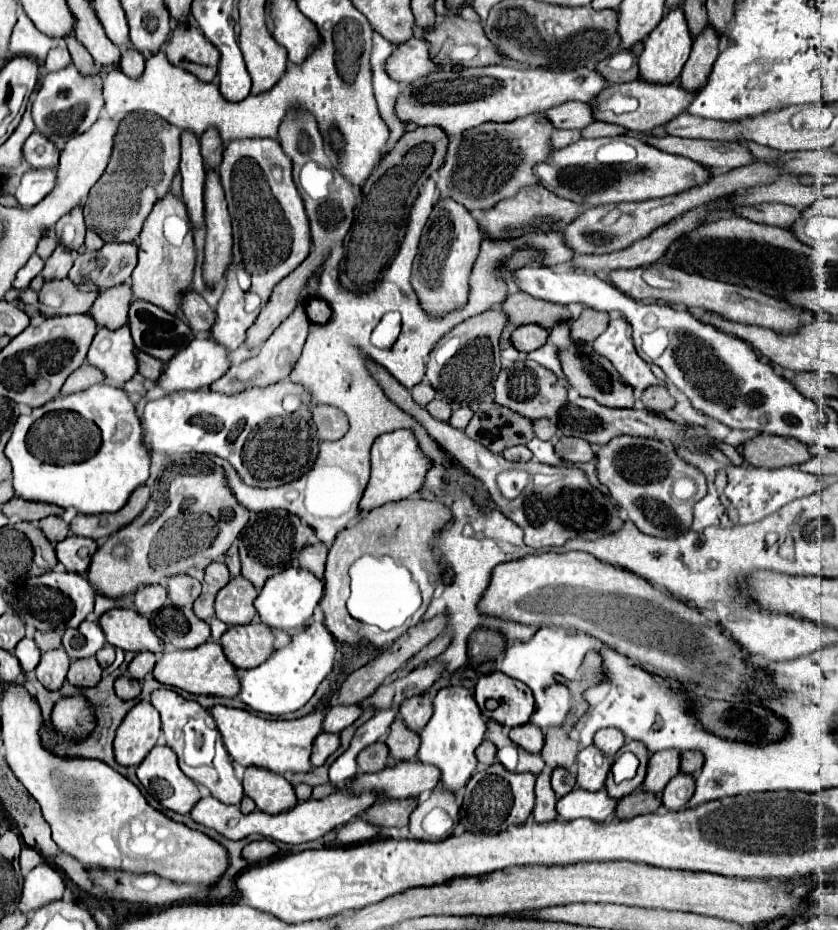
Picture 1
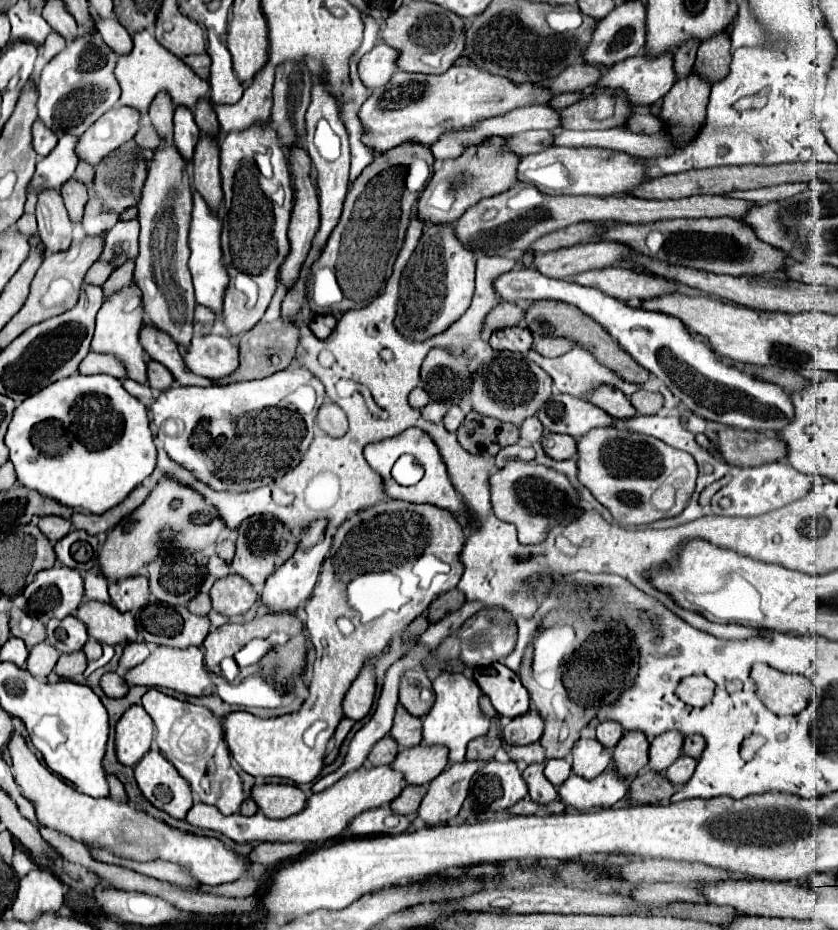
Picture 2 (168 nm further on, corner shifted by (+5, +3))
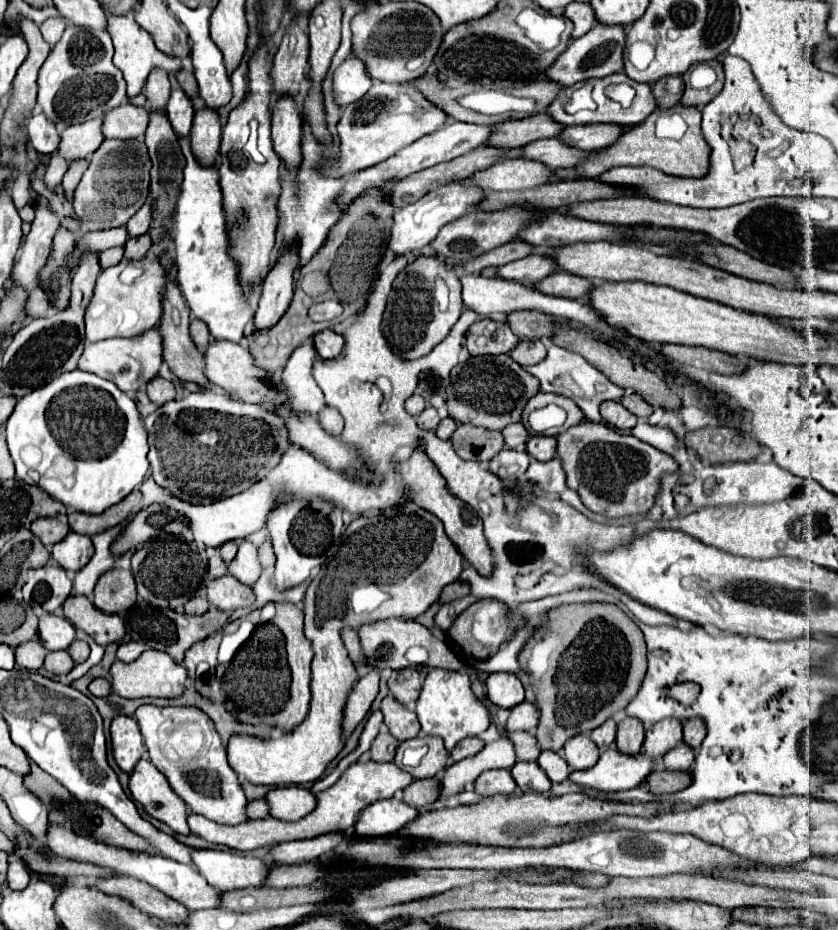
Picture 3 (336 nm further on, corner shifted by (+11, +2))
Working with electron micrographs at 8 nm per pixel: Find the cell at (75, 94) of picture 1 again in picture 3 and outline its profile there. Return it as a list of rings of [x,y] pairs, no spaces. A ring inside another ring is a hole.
[[[69,24],[61,40],[53,46],[45,64],[39,70],[37,102],[45,116],[63,132],[71,124],[81,124],[91,118],[101,118],[105,112],[119,106],[125,96],[125,80],[119,68],[113,66],[113,44],[105,30],[85,30]]]

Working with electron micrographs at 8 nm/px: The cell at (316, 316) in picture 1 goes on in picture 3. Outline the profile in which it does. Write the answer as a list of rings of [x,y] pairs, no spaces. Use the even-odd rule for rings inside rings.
[[[321,332],[315,336],[315,346],[323,360],[333,360],[333,358],[341,356],[343,344],[345,344],[343,336],[339,336],[335,332]]]

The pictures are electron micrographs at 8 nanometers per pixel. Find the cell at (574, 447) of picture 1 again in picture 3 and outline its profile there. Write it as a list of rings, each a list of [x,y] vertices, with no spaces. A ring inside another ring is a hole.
[[[531,436],[527,442],[527,452],[541,462],[547,462],[555,458],[557,454],[557,440],[549,436]]]

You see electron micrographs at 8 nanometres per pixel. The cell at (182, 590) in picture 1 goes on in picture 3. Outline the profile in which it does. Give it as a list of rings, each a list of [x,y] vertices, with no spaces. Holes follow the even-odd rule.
[[[161,534],[133,552],[131,570],[137,582],[137,592],[147,604],[153,608],[179,608],[201,588],[207,572],[207,556],[179,536]]]

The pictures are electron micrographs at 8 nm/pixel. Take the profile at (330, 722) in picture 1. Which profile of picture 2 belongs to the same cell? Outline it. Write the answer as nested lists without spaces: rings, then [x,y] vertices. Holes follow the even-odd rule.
[[[373,659],[367,661],[357,675],[357,679],[351,683],[349,693],[343,699],[343,713],[351,721],[363,719],[373,705],[375,695],[375,673],[373,673]]]

